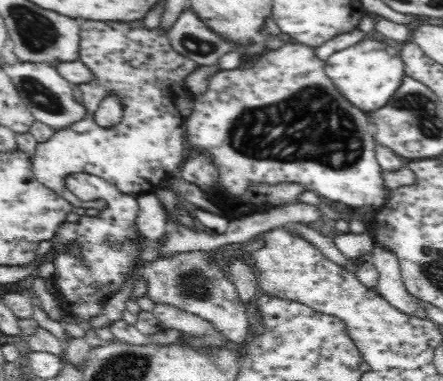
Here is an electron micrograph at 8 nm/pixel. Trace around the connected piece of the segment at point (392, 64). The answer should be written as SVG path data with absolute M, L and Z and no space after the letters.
M363 38L358 43L332 54L325 62L328 77L338 85L338 89L360 109L374 111L388 103L404 79L404 61L400 51L390 43Z

